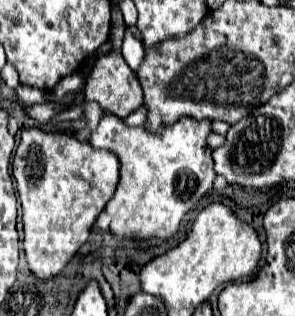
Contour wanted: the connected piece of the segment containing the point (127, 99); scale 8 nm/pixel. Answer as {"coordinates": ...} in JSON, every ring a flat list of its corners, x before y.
{"coordinates":[[109,51,107,55,101,55,85,83,85,101,97,101,103,111,111,111,119,117,127,117,143,103,143,87,139,83,137,73,125,63,123,55,119,51]]}

